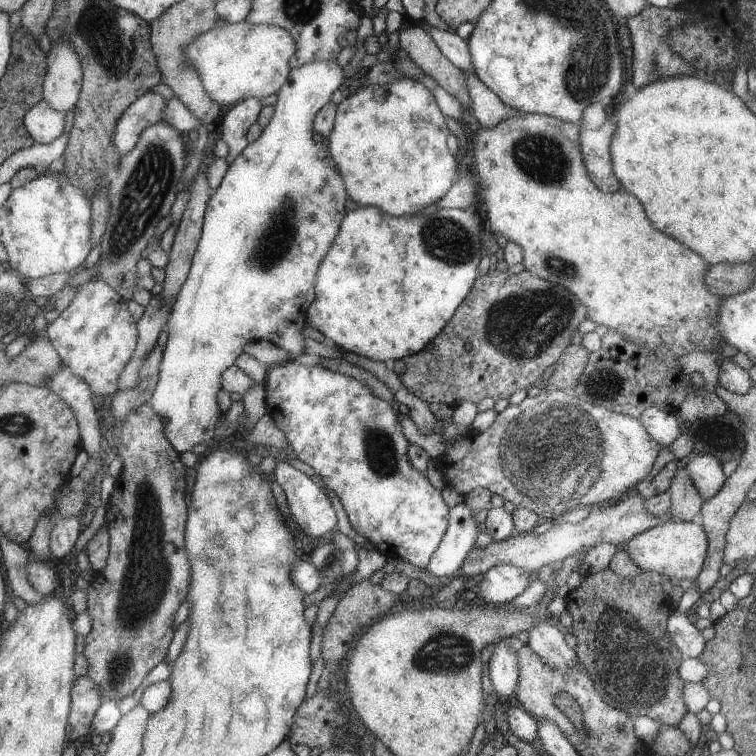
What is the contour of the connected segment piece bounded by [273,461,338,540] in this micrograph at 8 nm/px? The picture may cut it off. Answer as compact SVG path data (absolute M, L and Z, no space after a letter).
M278 461L273 474L274 480L284 489L293 520L300 524L300 528L308 536L323 538L324 540L329 539L330 534L337 528L338 520L336 519L336 511L334 511L324 489L317 486L316 482L313 482L308 475L292 467L286 461Z

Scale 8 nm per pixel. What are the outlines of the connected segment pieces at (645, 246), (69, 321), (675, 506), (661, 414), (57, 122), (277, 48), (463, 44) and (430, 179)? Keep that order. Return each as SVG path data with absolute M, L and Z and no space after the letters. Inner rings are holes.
M527 113L527 114L519 114L509 118L508 120L502 121L500 124L497 124L494 128L491 129L483 129L479 132L479 136L475 140L475 147L472 151L473 155L473 172L475 174L476 180L480 183L480 194L482 197L482 202L484 202L484 208L486 211L486 216L490 221L490 226L492 230L494 230L494 234L504 235L508 241L516 241L523 250L523 264L526 269L528 269L531 273L538 275L540 278L546 279L551 283L556 283L560 286L566 287L572 294L578 294L578 298L582 298L582 302L586 302L586 308L589 310L589 319L594 321L598 328L603 328L604 330L614 331L618 334L622 334L622 336L626 336L628 340L632 340L634 344L644 344L644 346L648 346L650 350L654 350L654 348L658 348L658 346L668 346L670 350L672 350L678 357L684 356L693 350L701 350L702 352L715 352L719 358L719 362L721 363L721 367L719 370L719 377L718 382L722 385L726 390L729 390L731 393L736 393L737 395L745 395L749 392L750 388L752 388L752 382L750 382L750 377L748 376L748 372L746 370L742 370L740 366L736 366L734 362L730 362L730 360L724 360L721 362L722 356L716 352L717 346L725 344L723 340L723 336L717 327L717 320L719 317L719 309L723 304L723 300L721 299L722 296L715 295L711 293L709 288L707 287L707 282L704 280L705 274L709 270L710 263L706 262L706 259L699 255L696 251L693 251L686 245L680 244L675 238L672 238L670 235L664 234L661 230L658 230L657 227L653 225L653 222L650 220L649 215L644 212L645 207L642 208L642 203L640 202L639 198L636 198L633 194L630 194L626 190L618 190L615 193L608 194L604 191L600 190L598 186L596 186L593 182L593 179L590 178L589 171L587 170L587 166L585 165L585 156L582 155L581 150L581 139L580 139L580 123L571 123L568 121L564 121L562 119L550 116L550 115L543 115L538 113Z
M92 280L78 287L72 302L43 333L61 355L64 366L89 383L94 395L110 396L119 389L121 374L136 355L138 326L130 310L104 310L122 302L122 296L108 283Z
M686 467L677 470L668 491L671 496L671 508L668 512L672 518L682 521L699 519L704 500Z
M646 408L640 416L645 429L662 446L670 446L681 435L680 420L675 413L664 412L661 408Z
M42 99L28 110L23 121L35 144L51 143L64 132L64 117L64 111L56 110Z
M246 21L224 23L201 33L185 50L203 80L211 99L226 111L246 99L276 94L289 80L290 62L297 54L298 42L289 30L274 25L255 25Z
M426 23L422 24L424 30L428 31L428 34L438 45L442 54L444 54L444 56L454 64L454 66L457 66L465 73L475 74L467 40L463 40L455 33L455 31L445 31L434 28L432 25Z
M410 77L390 84L366 85L345 96L337 105L335 125L328 149L346 181L349 195L358 207L375 206L394 217L410 216L438 202L455 183L456 158L446 146L447 118L440 112L432 92Z

